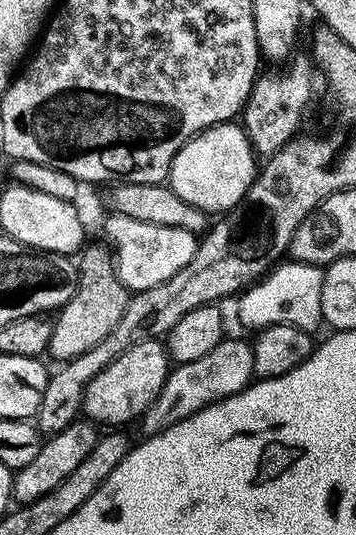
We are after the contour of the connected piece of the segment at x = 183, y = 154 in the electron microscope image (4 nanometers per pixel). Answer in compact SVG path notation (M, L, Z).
M222 123L213 125L210 129L205 129L199 135L195 135L177 152L169 168L167 184L175 191L175 195L179 195L179 199L199 207L205 214L225 215L236 210L248 198L249 188L253 186L253 180L257 178L258 172L259 157L249 137L245 134L244 128L237 123Z

